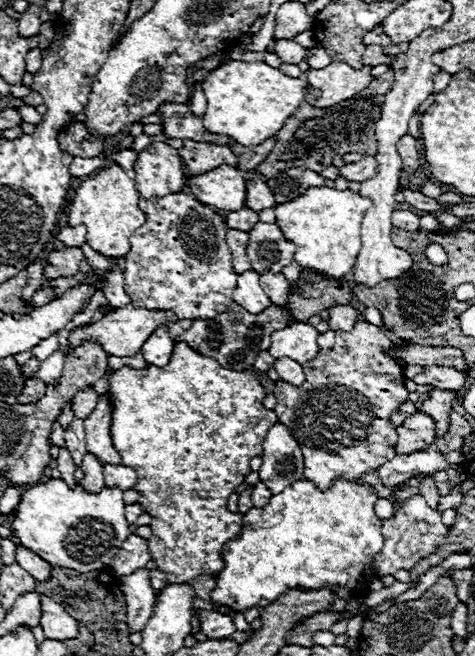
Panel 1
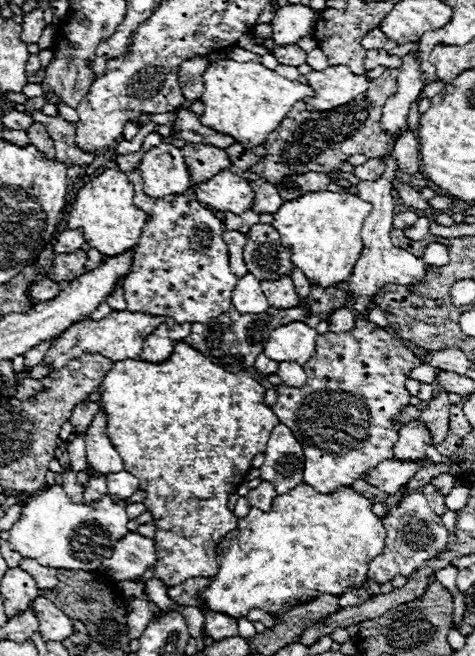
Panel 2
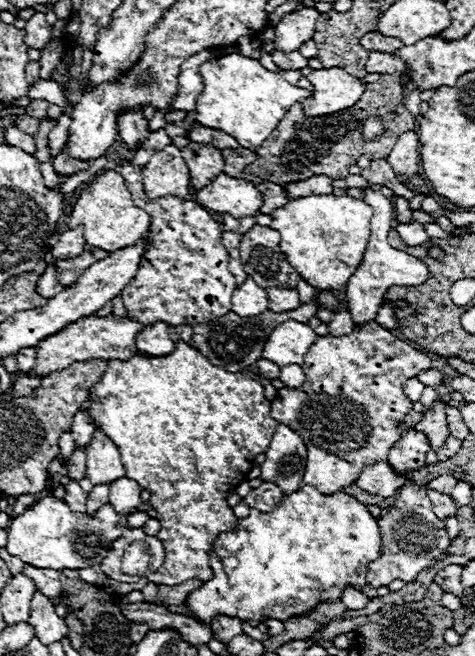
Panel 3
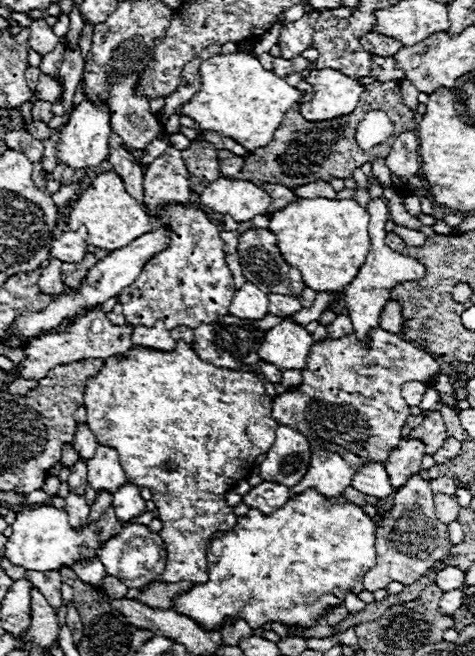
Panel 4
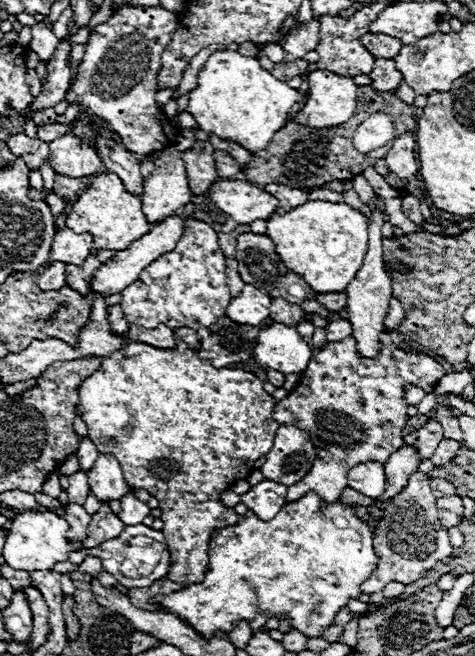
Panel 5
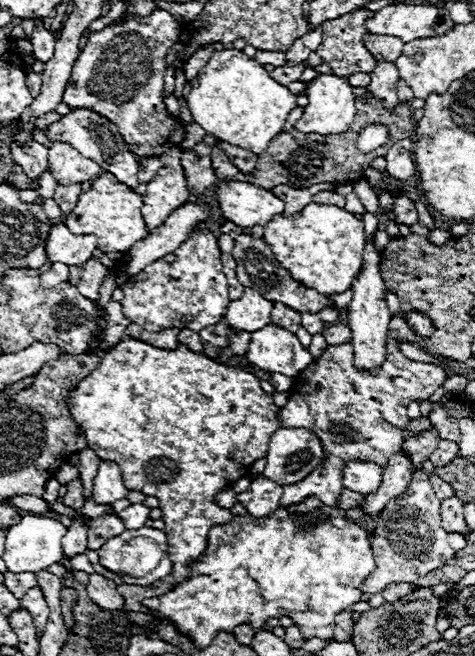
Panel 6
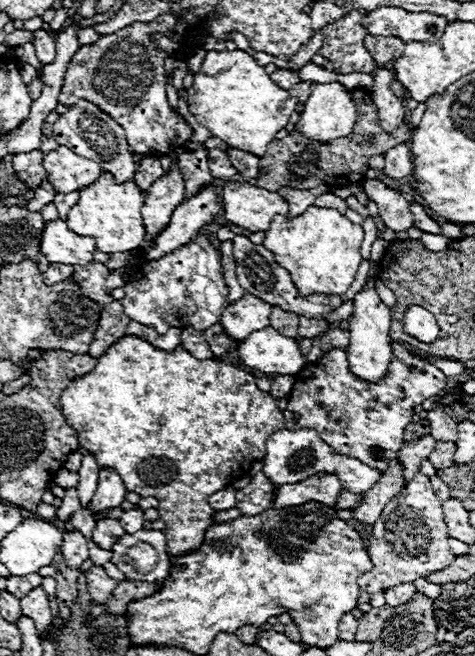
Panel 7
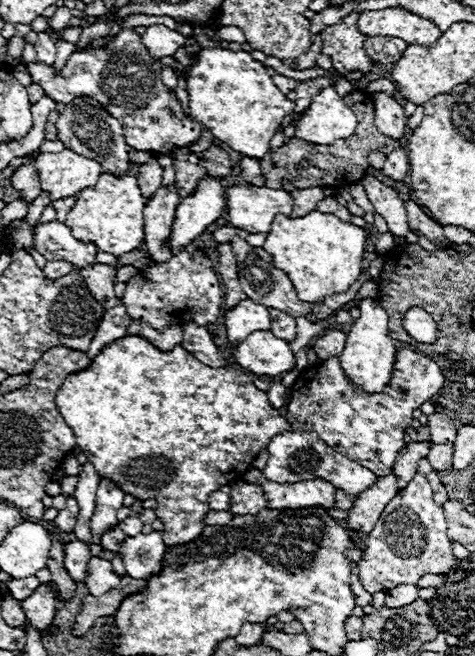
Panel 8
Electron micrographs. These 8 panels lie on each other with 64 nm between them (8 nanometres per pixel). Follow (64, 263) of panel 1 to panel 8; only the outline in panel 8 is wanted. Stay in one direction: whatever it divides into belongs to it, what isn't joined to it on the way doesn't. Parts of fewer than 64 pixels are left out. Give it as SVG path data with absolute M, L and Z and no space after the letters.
M90 264L78 270L86 288L90 290L90 294L104 306L104 308L112 308L114 304L120 304L120 298L114 296L114 276L116 276L116 268L106 266L106 264Z

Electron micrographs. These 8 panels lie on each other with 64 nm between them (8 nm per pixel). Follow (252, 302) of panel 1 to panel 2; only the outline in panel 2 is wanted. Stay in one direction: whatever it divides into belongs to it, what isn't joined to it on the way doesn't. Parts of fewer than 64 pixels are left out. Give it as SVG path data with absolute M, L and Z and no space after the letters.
M250 272L238 278L238 284L232 292L232 304L244 314L260 314L270 306L264 292L260 290L260 282Z

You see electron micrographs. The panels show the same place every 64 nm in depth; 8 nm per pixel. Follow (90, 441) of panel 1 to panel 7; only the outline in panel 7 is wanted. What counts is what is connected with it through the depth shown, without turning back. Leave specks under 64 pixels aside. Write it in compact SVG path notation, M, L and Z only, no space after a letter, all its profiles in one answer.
M102 468L100 476L98 476L96 492L92 496L92 506L96 510L116 508L116 506L120 506L120 502L124 500L124 496L126 496L126 488L124 488L120 476L116 474L116 470Z

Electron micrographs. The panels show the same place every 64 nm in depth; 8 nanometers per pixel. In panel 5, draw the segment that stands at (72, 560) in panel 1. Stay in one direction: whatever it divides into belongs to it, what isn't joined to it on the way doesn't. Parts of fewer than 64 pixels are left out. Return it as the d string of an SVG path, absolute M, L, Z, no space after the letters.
M40 508L40 510L24 510L16 516L16 520L10 526L10 536L6 538L4 544L4 560L16 568L16 570L52 570L54 564L58 562L66 562L70 552L78 552L80 548L84 548L80 542L70 542L66 538L66 532L70 530L66 518L58 516L52 510Z

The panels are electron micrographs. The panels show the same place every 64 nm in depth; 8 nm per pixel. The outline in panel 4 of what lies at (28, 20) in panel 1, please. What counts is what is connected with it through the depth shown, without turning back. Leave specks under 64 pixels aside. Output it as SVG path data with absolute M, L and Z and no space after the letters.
M44 18L32 20L30 26L28 26L28 30L30 30L28 44L30 44L30 48L36 50L38 54L48 54L48 52L52 52L58 42L67 43L65 36L58 37L52 32L52 28L46 24Z

